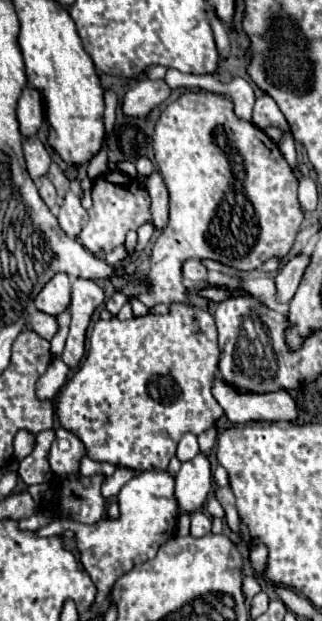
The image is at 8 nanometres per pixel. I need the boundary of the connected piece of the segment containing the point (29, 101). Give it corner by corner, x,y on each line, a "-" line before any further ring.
24,87
18,101
18,125
22,137
34,137
44,121
44,103
42,95
36,89

